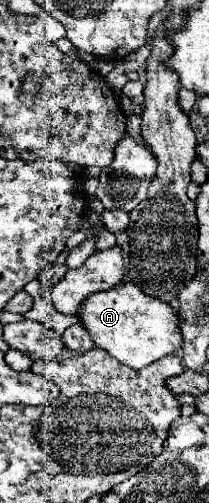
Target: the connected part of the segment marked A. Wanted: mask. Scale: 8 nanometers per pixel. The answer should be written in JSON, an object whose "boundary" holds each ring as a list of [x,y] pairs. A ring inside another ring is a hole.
{"boundary":[[[122,282],[112,290],[96,292],[80,306],[80,322],[90,332],[94,344],[122,364],[138,370],[182,348],[180,314],[168,302],[142,292],[138,284]]]}

